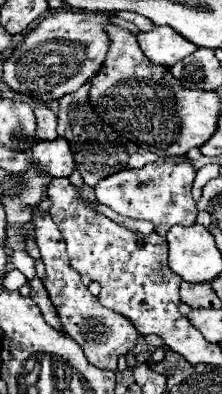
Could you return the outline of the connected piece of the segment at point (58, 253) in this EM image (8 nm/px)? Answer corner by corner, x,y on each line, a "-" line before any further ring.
34,205
32,209
32,225
34,225
34,239
40,247
42,253
42,261
46,267
46,275
44,275
44,287
48,291
48,297
52,301
52,305
58,311
60,323
62,323
62,333
70,339
74,339
86,359
98,367
98,369
116,369
118,357
120,355
128,355
132,353
136,339
138,339
138,331
136,327
128,321
128,317
124,317
122,313
116,313
104,305
100,305
98,297
94,297
88,287
80,281
80,275
68,267
68,255
66,255
66,245
62,241
62,233
58,231
58,227
54,225
52,217
44,211
38,209
38,205

